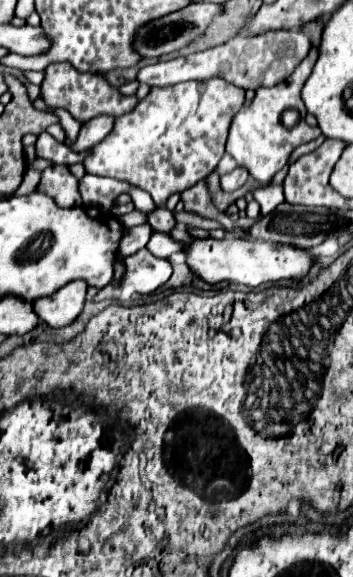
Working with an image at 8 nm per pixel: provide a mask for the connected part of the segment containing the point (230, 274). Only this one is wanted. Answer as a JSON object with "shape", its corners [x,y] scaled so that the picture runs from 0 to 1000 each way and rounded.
{"shape":[[[635,409],[629,416],[612,412],[550,412],[521,430],[527,458],[538,461],[544,475],[572,482],[589,492],[618,489],[674,489],[703,499],[725,499],[754,489],[788,485],[856,485],[890,458],[890,444],[833,426],[765,426],[742,416],[697,416],[697,412],[657,412]]]}

